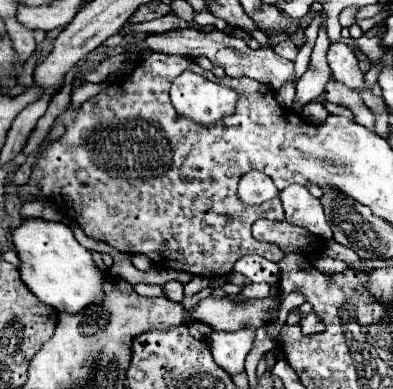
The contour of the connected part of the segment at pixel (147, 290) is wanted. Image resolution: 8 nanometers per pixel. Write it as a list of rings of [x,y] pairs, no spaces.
[[[135,284],[133,290],[141,296],[165,296],[161,286],[153,286],[153,284]]]

